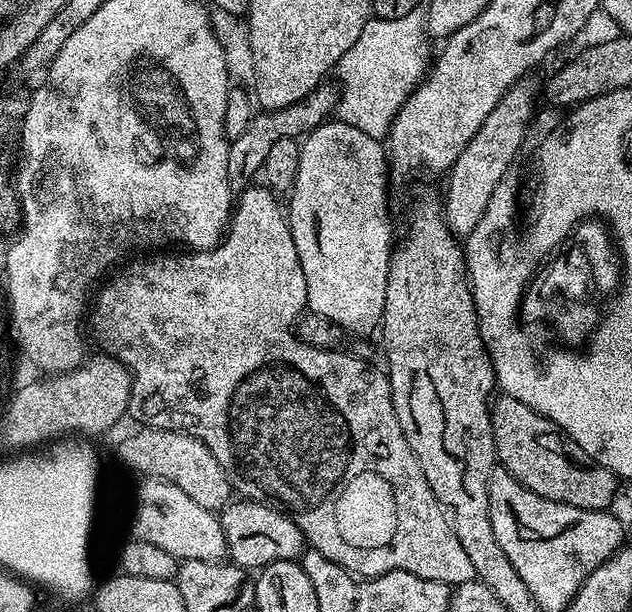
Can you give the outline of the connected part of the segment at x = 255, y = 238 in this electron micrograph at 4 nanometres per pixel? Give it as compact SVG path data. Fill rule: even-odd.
M247 184L246 188L241 190L239 197L242 198L239 201L237 198L233 206L228 232L213 249L182 251L179 252L182 253L179 257L154 255L151 256L154 257L151 261L138 261L135 265L127 264L125 266L127 269L123 273L115 272L101 286L103 289L97 290L98 298L96 293L88 313L88 329L90 321L90 329L94 332L95 339L106 348L103 350L130 370L132 380L129 416L131 418L134 416L139 421L137 423L139 426L148 429L171 429L177 433L199 437L210 448L212 455L216 455L216 463L225 471L231 486L237 492L238 489L242 492L239 494L245 500L270 505L291 517L296 527L300 527L305 544L309 548L320 551L324 559L336 563L359 579L379 577L388 571L403 569L412 575L420 575L420 579L432 579L451 587L475 580L472 559L468 559L464 547L460 547L460 539L456 539L449 516L435 499L432 487L428 487L428 479L424 479L424 471L408 439L404 439L404 431L400 431L400 423L392 407L387 374L377 373L368 362L353 357L352 354L346 353L347 351L317 349L315 346L306 345L292 332L292 326L296 321L294 316L298 313L297 305L300 307L306 305L306 284L304 271L300 267L300 255L296 255L296 243L292 239L283 202L281 205L274 198L277 196L265 184L254 184Z

